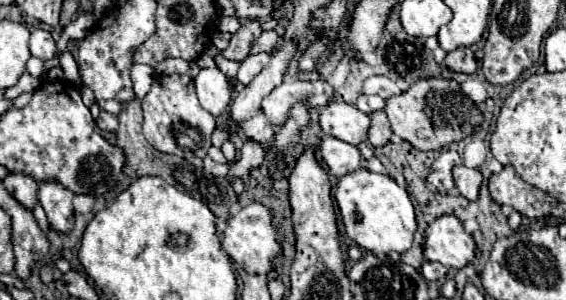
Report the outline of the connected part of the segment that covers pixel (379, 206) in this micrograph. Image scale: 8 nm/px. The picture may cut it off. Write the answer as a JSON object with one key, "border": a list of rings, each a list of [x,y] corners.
{"border":[[[359,169],[347,173],[339,179],[335,199],[341,211],[341,219],[349,239],[353,239],[361,249],[379,253],[405,253],[411,249],[413,235],[417,231],[415,209],[403,187],[385,175]]]}

